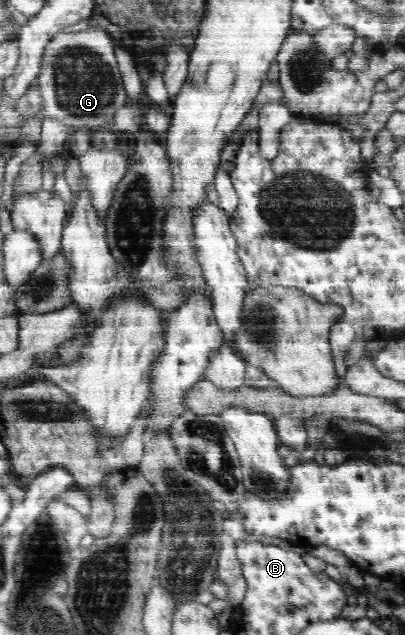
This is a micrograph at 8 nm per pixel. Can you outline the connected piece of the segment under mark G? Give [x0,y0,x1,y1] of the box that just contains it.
[37,30,130,129]

